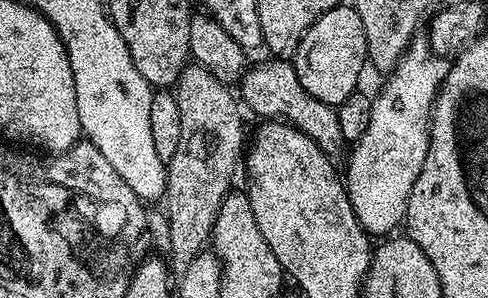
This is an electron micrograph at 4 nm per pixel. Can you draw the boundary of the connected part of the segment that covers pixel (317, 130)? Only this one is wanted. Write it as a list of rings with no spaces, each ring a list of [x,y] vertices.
[[[272,56],[267,60],[269,62],[260,62],[253,70],[252,67],[245,69],[244,77],[238,83],[238,94],[243,105],[248,105],[254,113],[261,114],[261,119],[283,120],[290,126],[296,126],[303,134],[314,139],[318,148],[322,148],[322,152],[329,158],[339,159],[339,154],[345,153],[346,143],[342,128],[338,125],[336,107],[322,104],[322,100],[314,100],[314,96],[310,96],[310,92],[302,88],[291,61],[280,56]]]

